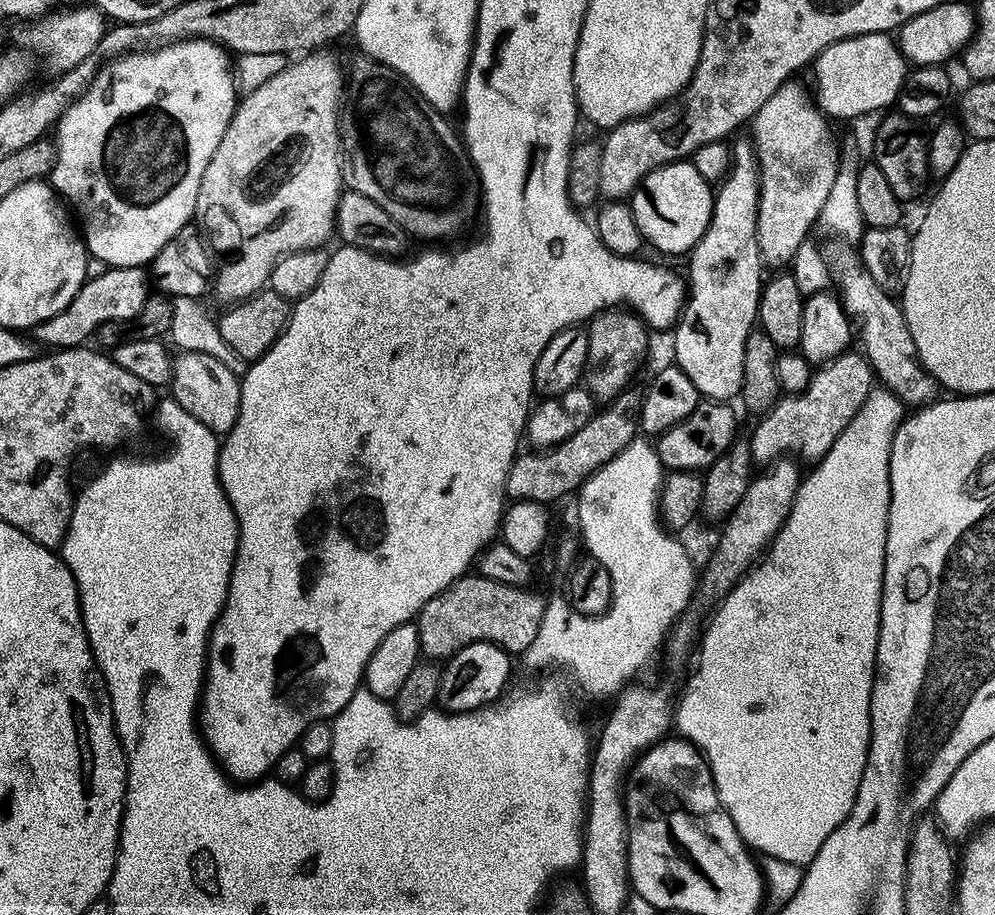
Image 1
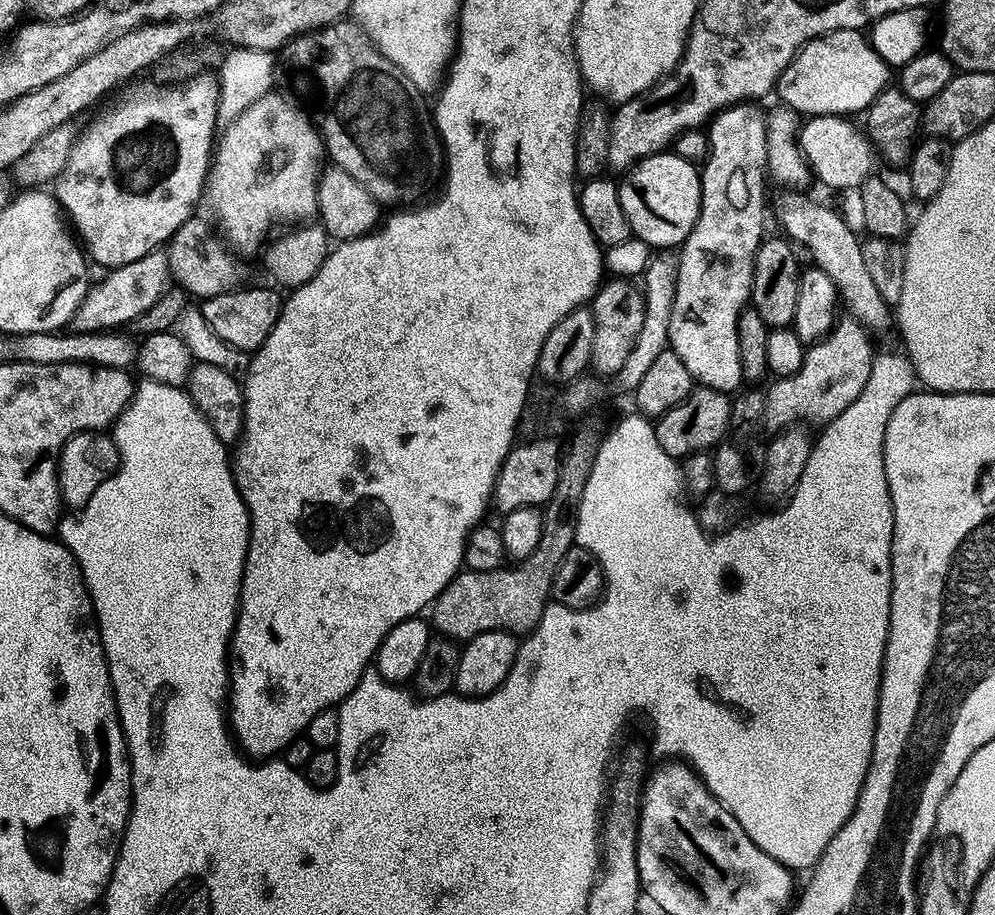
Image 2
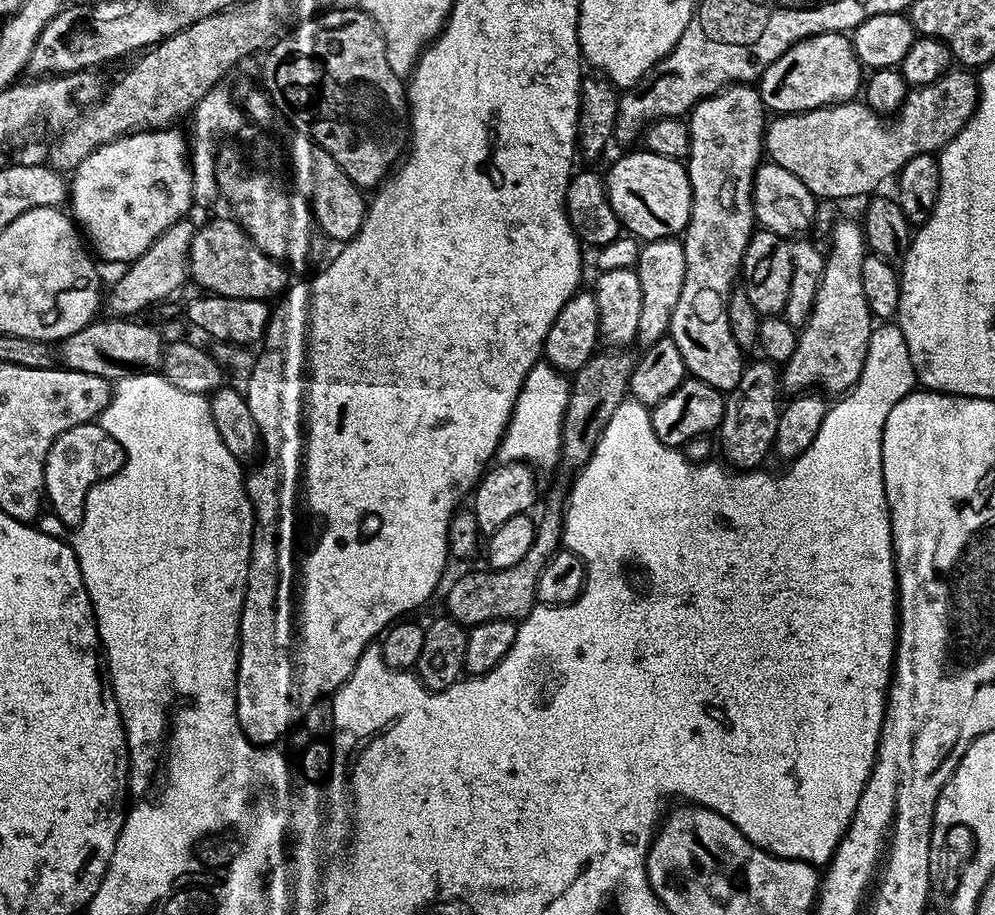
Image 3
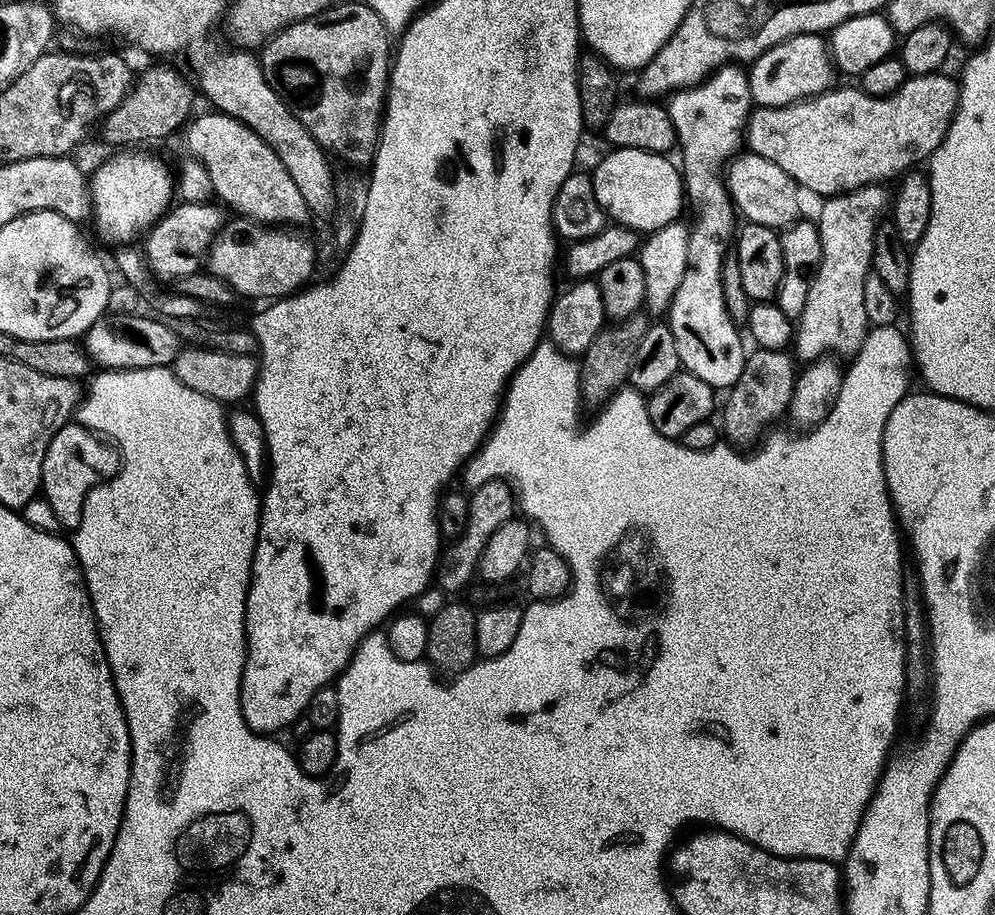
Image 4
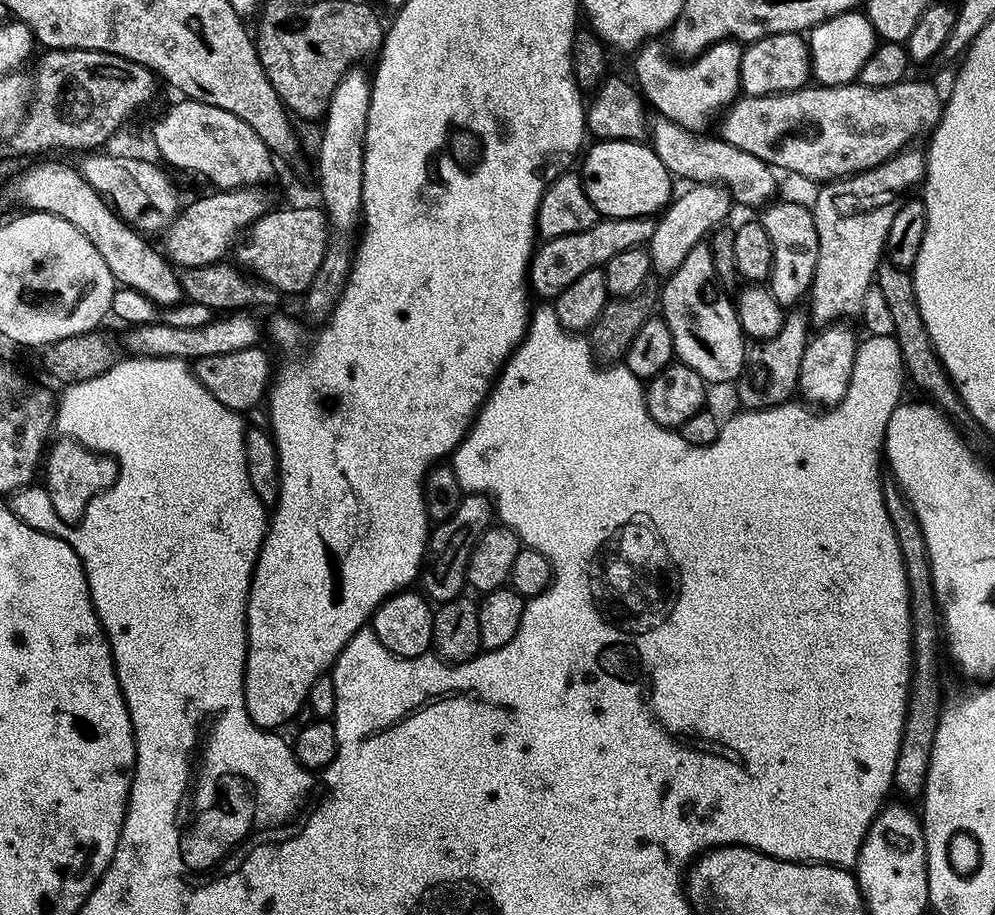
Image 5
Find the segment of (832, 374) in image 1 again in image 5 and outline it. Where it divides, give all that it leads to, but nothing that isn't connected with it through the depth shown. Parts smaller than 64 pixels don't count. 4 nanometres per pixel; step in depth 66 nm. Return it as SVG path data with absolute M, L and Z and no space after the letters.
M841 180L825 183L821 188L824 189L817 194L816 205L812 204L810 208L818 234L818 262L810 289L810 320L813 325L827 326L847 321L847 316L860 316L863 299L868 288L874 284L876 270L885 255L890 222L894 222L894 218L892 196L880 196L880 188L872 188L872 196L868 196L868 188L860 192L856 184L843 184Z

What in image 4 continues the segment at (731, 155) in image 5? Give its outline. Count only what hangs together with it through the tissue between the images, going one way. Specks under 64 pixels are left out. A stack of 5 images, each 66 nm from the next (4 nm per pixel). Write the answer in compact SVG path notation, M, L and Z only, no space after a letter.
M751 150L741 151L732 157L726 168L726 183L737 213L747 222L784 230L801 219L802 192L796 180L790 178L782 166L769 162Z

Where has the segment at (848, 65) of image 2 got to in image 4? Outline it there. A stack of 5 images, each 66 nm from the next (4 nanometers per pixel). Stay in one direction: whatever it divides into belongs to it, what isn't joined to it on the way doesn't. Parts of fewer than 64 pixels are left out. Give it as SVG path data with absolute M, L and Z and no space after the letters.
M814 32L778 42L778 46L751 61L747 74L753 105L761 108L784 108L787 104L797 104L810 96L818 96L829 91L834 84L832 79L838 76L825 37Z

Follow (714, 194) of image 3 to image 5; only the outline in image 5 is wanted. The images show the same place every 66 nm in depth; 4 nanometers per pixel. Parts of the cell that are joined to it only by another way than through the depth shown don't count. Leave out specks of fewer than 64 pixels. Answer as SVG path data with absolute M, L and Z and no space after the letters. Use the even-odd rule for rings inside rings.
M723 40L709 46L701 56L687 62L676 62L680 64L671 64L668 61L669 49L656 43L660 42L641 44L635 53L635 83L643 99L652 108L656 107L663 119L682 126L688 132L703 133L704 127L712 119L715 121L722 110L727 109L741 95L740 63L744 48L735 40ZM704 242L696 244L676 272L663 282L659 307L674 338L675 359L694 369L709 385L735 381L744 371L746 337L740 329L735 303L716 282L711 247Z

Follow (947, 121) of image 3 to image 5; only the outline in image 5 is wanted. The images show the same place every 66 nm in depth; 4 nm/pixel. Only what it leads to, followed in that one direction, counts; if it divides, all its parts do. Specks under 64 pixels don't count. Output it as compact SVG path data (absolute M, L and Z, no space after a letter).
M905 78L899 84L894 86L882 86L881 88L871 88L859 82L850 84L838 84L835 86L805 86L799 88L797 92L777 92L775 96L745 96L741 95L723 113L722 119L719 121L719 135L726 142L730 142L730 146L738 146L738 150L746 150L746 154L754 154L754 158L762 158L762 162L772 165L773 169L781 170L785 168L788 172L793 172L796 176L805 176L808 180L820 180L819 182L831 182L841 180L844 177L853 176L857 172L868 171L877 167L882 163L886 163L892 156L898 155L909 147L919 136L927 137L936 129L936 123L940 120L940 116L944 113L944 100L942 92L935 88L932 84L927 84L924 80L912 80L913 78Z

